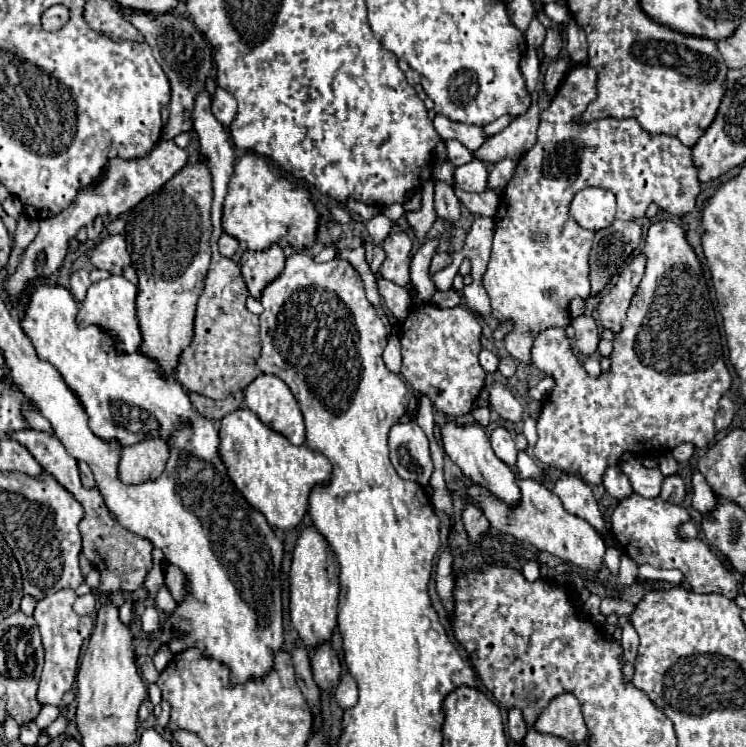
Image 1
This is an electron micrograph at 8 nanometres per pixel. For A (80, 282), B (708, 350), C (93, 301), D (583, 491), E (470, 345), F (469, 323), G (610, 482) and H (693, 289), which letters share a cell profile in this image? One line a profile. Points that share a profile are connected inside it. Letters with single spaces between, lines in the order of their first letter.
A
B H
C
D
E F
G

